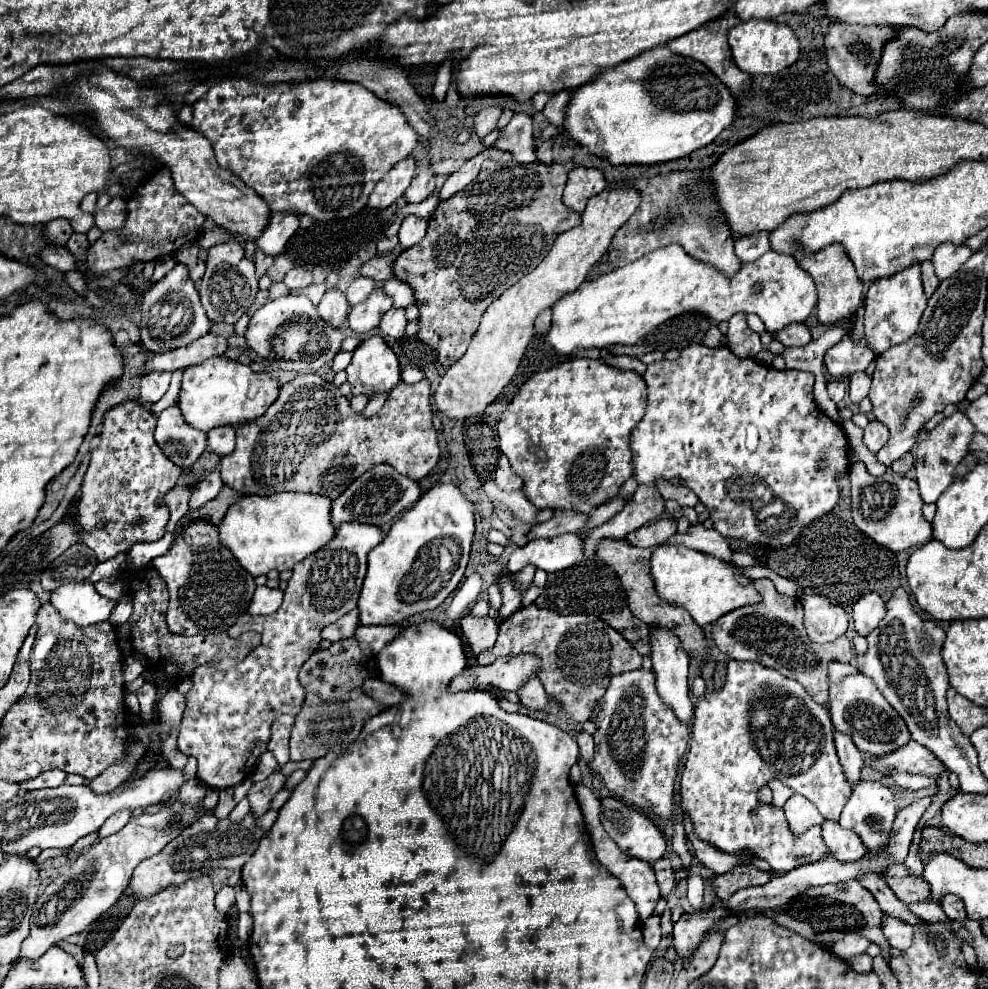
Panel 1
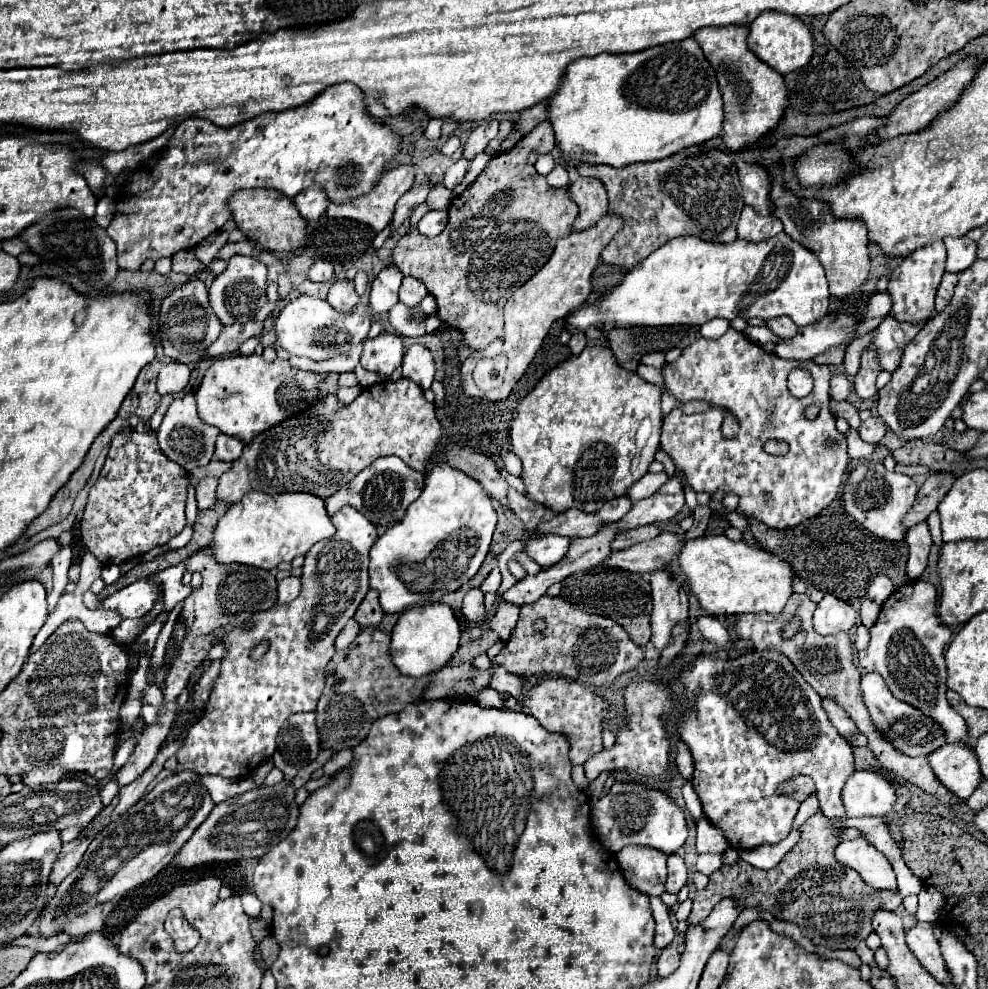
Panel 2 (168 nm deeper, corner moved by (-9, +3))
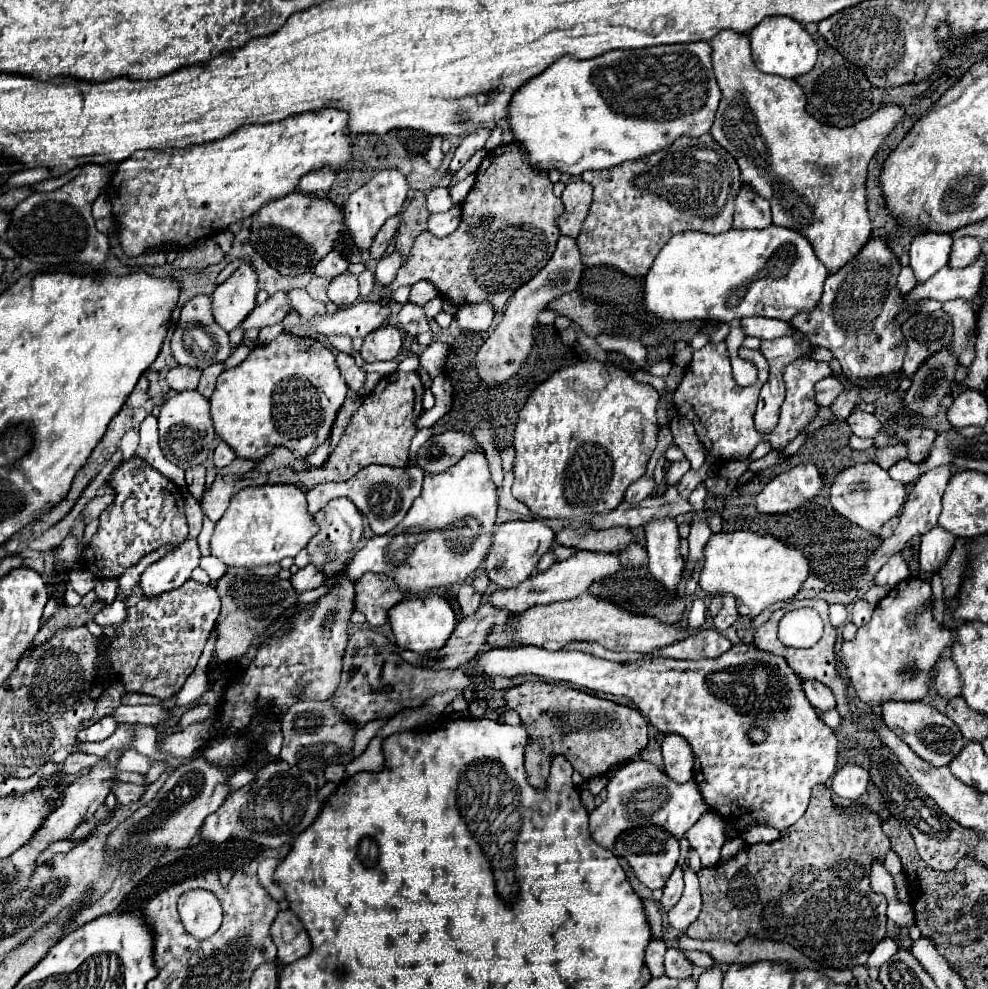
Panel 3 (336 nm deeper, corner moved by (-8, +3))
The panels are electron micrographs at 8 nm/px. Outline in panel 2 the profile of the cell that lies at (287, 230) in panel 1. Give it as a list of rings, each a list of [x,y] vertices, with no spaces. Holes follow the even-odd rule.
[[[310,186],[310,188],[302,190],[302,192],[294,198],[294,202],[296,202],[298,212],[302,212],[302,218],[308,220],[308,222],[318,220],[318,218],[324,214],[326,206],[330,204],[328,198],[324,196],[324,192],[320,190],[320,186]]]

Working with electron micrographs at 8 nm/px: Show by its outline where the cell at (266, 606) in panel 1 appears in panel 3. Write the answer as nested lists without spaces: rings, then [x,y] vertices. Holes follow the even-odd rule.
[[[309,564],[305,568],[301,568],[297,574],[291,576],[291,584],[297,592],[307,592],[307,590],[315,590],[325,582],[325,574],[315,566]]]

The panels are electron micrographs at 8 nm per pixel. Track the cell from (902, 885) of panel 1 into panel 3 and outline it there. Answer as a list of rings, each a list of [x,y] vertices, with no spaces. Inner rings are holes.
[[[825,784],[815,786],[805,816],[783,830],[777,842],[745,846],[731,860],[699,870],[703,910],[685,934],[699,940],[725,938],[733,944],[755,936],[761,940],[787,942],[823,968],[851,970],[855,966],[865,966],[873,948],[885,938],[887,898],[867,892],[867,876],[861,874],[859,862],[851,860],[851,842],[889,842],[889,838],[881,830],[879,816],[865,804],[855,802],[837,810],[829,788]]]

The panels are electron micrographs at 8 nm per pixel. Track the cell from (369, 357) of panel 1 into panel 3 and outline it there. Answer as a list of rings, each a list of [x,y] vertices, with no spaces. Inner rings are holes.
[[[381,326],[375,332],[367,334],[361,346],[361,356],[365,362],[393,360],[403,346],[403,332],[397,326]]]

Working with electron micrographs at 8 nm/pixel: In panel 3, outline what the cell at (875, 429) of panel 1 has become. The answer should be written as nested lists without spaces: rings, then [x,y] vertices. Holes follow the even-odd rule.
[[[853,410],[847,418],[847,424],[859,438],[875,438],[875,434],[881,430],[881,422],[873,414],[865,414],[861,410]]]

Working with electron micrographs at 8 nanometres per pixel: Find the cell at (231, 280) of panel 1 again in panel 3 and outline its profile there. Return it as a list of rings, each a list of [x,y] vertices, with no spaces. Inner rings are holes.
[[[243,264],[227,282],[219,284],[213,292],[213,318],[215,322],[231,332],[237,328],[247,314],[255,308],[257,296],[257,272]]]

